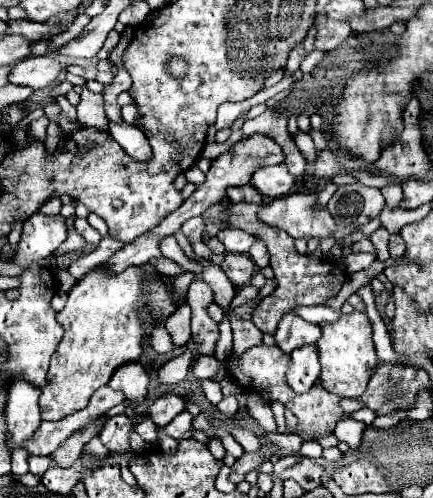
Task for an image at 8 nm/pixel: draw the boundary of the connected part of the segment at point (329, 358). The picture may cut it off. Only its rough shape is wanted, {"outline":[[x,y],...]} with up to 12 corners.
{"outline":[[362,312],[322,324],[322,386],[360,398],[380,366]]}

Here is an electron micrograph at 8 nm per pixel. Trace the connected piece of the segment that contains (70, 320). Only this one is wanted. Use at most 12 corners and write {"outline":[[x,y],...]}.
{"outline":[[88,272],[56,320],[64,338],[42,420],[86,408],[142,354],[144,272]]}

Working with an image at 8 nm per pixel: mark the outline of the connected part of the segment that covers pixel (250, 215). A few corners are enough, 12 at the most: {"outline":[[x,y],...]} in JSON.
{"outline":[[234,204],[232,228],[266,242],[278,288],[252,310],[274,334],[296,306],[320,306],[346,280],[338,262],[294,252],[290,234]]}

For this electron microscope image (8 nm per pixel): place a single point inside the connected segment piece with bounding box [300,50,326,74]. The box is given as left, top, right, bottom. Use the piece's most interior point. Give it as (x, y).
(312, 60)

